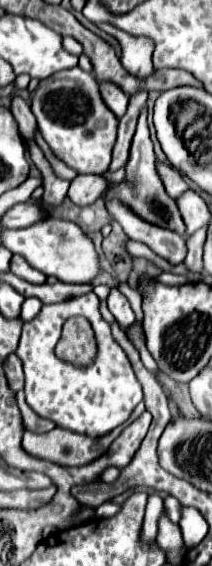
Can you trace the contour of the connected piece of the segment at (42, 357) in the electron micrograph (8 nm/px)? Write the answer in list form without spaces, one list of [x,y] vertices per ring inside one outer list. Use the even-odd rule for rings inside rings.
[[[88,292],[86,296],[74,296],[60,304],[42,306],[38,316],[24,324],[22,338],[16,350],[24,364],[26,374],[24,392],[28,406],[38,416],[52,420],[56,426],[78,434],[86,434],[90,438],[104,436],[106,432],[124,424],[132,410],[136,408],[136,404],[142,402],[142,388],[134,376],[134,370],[130,368],[130,362],[126,360],[122,348],[112,338],[108,322],[100,316],[98,304],[100,304],[98,296],[94,292]],[[70,316],[84,316],[90,320],[94,328],[98,356],[92,366],[78,368],[62,362],[54,354],[54,346],[60,340],[62,324]]]

